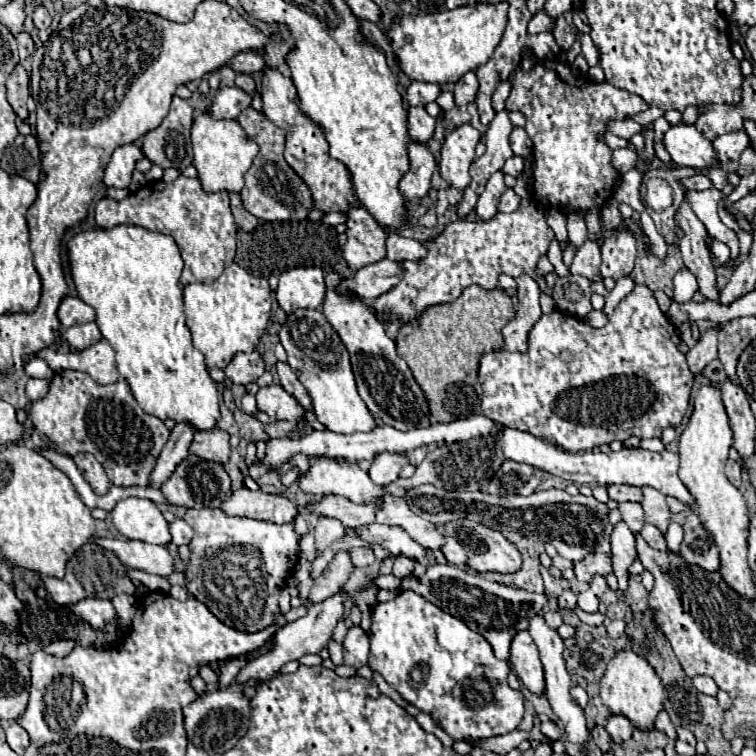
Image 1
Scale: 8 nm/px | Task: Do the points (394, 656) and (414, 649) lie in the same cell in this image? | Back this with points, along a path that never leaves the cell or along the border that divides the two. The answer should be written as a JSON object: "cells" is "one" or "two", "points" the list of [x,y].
{"cells":"one","points":[[403,647]]}

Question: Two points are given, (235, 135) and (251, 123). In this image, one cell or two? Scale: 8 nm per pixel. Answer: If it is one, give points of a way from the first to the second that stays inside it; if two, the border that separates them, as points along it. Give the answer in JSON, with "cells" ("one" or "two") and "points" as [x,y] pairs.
{"cells":"two","points":[[237,119],[241,128],[247,133],[247,136],[259,146],[259,153],[255,160],[253,160],[253,165],[245,174],[245,186],[241,190]]}

